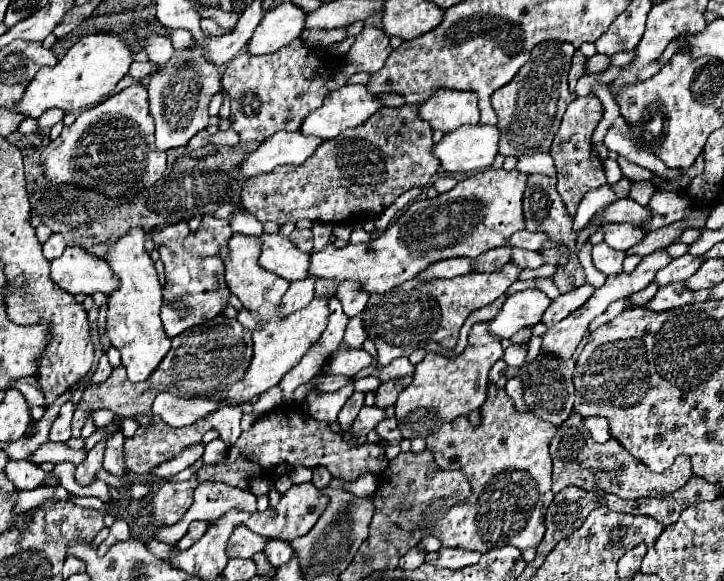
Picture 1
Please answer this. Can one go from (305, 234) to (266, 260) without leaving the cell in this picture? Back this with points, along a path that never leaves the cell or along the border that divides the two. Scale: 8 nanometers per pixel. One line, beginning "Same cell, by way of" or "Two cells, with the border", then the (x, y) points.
Two cells, with the border (288, 237), (289, 241), (291, 241), (291, 243), (297, 249), (300, 249), (304, 252), (312, 252)

